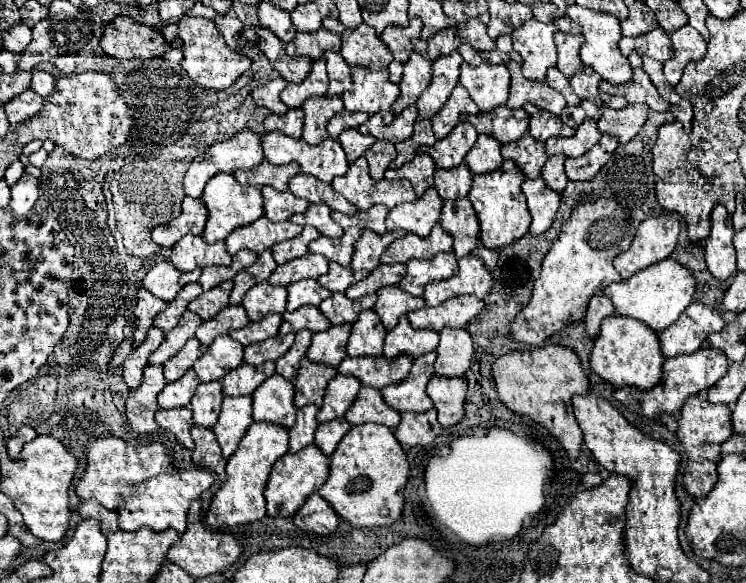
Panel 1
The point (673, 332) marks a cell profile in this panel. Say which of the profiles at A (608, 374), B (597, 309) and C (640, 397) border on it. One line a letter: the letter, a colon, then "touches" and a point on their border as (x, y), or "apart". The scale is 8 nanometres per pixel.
A: touches (660, 346)
B: apart
C: touches (686, 353)

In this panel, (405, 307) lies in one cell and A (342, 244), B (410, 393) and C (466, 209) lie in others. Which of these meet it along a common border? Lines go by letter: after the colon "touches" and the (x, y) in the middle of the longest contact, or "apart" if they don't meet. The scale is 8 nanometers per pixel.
A: apart
B: apart
C: apart

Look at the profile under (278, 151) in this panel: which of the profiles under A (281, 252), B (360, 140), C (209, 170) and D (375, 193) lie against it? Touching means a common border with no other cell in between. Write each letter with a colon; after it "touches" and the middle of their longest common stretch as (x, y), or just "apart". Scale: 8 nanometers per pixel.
A: apart
B: touches (343, 150)
C: touches (262, 147)
D: touches (341, 175)

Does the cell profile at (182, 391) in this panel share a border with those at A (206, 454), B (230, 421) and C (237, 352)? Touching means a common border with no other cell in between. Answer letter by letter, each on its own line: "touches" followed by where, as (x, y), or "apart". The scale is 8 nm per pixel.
A: apart
B: apart
C: touches (196, 374)

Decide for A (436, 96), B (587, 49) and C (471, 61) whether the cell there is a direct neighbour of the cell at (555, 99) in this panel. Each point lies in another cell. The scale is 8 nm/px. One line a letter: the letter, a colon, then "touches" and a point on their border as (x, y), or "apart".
A: apart
B: apart
C: touches (509, 83)

